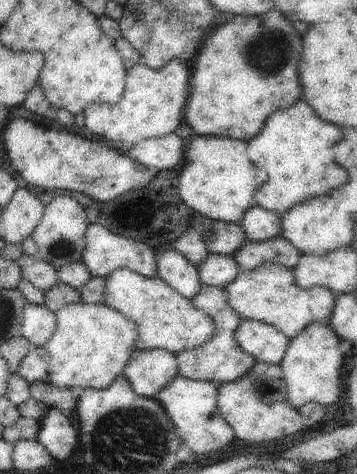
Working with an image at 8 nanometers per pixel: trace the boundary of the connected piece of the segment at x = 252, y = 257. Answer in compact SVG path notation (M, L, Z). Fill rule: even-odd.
M280 235L264 241L246 241L232 257L242 271L250 271L262 264L278 264L293 268L301 255L301 251Z

